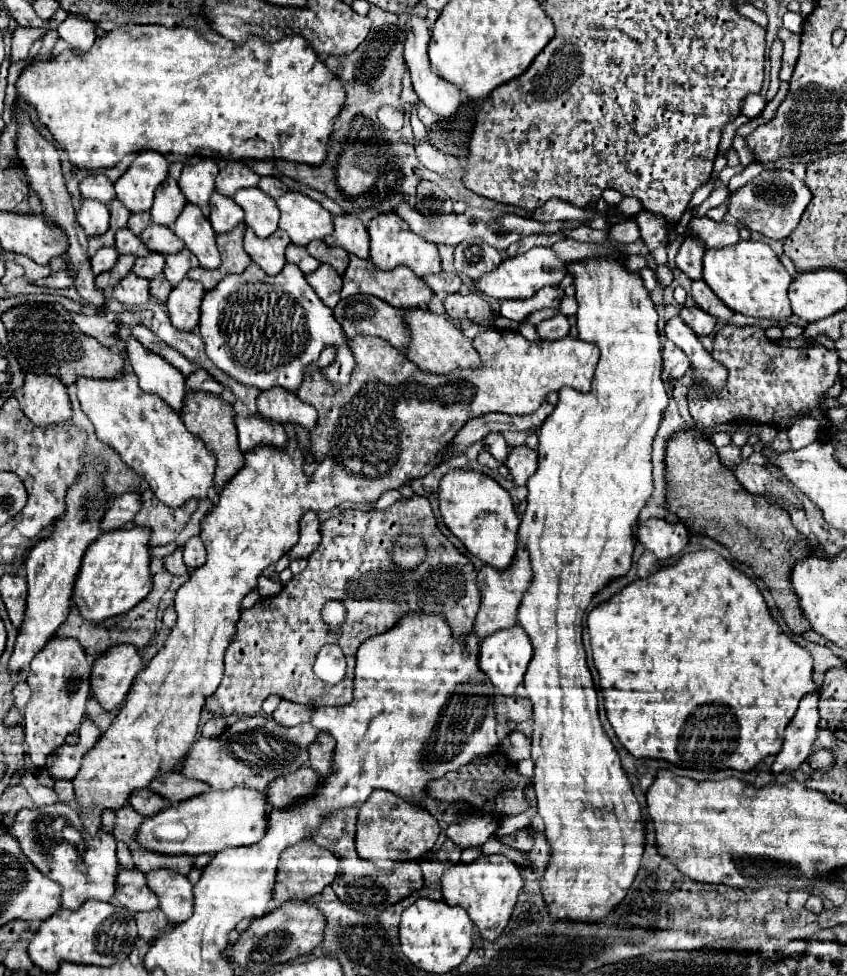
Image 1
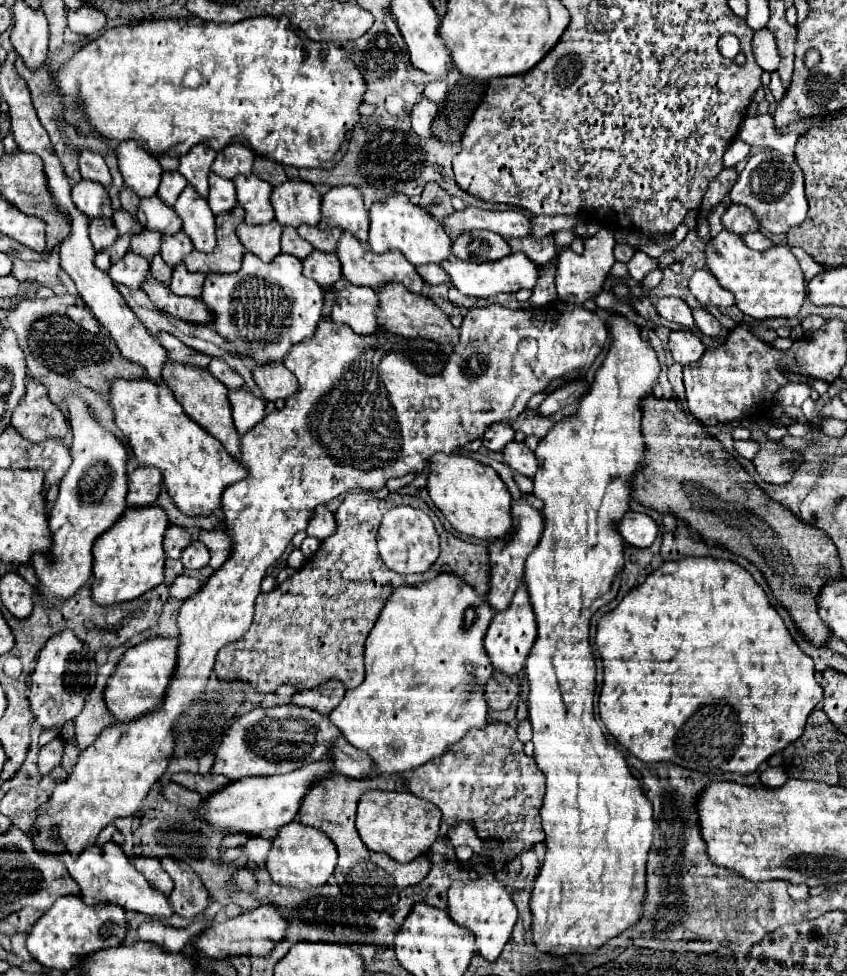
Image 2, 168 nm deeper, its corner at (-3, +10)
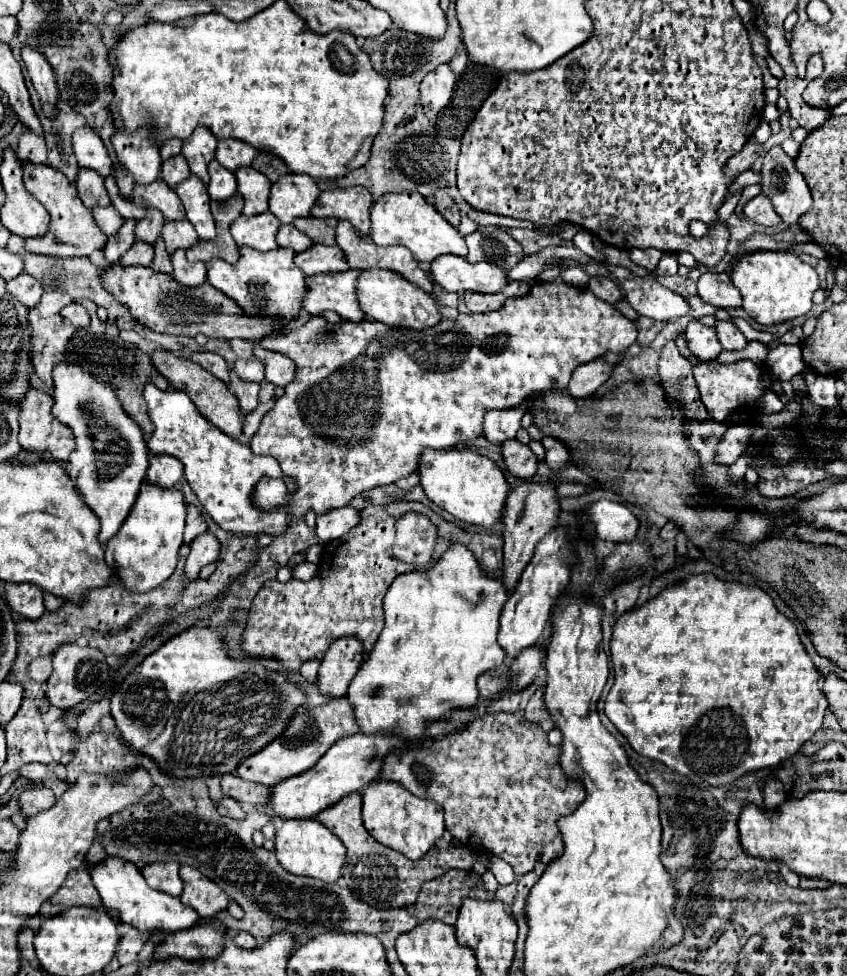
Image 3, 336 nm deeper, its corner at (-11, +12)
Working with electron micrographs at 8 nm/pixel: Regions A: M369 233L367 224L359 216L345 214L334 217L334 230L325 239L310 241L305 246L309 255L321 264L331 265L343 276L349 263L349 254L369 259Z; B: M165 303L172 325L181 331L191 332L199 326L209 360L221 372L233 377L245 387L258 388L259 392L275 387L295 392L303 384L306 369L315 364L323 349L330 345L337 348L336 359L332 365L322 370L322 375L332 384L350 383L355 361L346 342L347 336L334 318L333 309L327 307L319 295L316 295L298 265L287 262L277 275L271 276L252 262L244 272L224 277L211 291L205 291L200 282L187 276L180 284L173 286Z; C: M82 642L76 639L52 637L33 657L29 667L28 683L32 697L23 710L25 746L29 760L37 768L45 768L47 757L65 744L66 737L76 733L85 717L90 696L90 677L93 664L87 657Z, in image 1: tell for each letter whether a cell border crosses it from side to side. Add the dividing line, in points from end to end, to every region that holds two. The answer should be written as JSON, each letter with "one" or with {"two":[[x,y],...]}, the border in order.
{"A":{"two":[[323,239],[327,244],[341,247],[348,254]]},"B":{"two":[[205,291],[199,305],[199,325]]},"C":"one"}

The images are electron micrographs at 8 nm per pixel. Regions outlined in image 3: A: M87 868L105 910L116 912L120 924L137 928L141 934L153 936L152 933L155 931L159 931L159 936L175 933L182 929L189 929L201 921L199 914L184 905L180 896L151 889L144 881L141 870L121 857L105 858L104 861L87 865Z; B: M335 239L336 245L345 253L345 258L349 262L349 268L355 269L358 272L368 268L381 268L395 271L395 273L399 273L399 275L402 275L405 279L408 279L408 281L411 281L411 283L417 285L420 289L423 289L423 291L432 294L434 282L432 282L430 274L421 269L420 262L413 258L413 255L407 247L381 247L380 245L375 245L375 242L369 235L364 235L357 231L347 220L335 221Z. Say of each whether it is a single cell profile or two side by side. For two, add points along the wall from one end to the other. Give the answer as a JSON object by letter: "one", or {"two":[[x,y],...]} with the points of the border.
{"A":"one","B":"one"}

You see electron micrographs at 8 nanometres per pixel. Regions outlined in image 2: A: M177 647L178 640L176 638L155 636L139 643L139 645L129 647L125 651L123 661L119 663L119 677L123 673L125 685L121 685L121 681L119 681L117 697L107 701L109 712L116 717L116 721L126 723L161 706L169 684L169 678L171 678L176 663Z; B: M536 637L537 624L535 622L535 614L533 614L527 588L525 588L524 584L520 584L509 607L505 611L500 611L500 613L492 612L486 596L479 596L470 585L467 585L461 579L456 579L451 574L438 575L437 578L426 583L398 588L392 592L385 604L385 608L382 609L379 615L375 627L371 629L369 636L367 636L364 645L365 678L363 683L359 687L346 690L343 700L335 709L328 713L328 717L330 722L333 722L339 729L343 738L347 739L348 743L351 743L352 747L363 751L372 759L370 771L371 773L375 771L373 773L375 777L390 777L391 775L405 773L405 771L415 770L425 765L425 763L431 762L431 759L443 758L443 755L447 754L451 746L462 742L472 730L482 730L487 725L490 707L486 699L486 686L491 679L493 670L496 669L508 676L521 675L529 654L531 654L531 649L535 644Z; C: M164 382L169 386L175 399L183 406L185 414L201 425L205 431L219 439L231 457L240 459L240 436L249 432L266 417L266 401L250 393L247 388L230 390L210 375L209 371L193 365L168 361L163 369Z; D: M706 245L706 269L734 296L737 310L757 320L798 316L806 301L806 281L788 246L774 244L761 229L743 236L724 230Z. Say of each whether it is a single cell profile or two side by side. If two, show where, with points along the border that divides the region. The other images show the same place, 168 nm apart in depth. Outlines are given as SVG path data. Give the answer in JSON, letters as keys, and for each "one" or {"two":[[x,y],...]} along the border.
{"A":"one","B":{"two":[[494,612],[483,637],[484,651],[494,668]]},"C":{"two":[[230,390],[227,395],[232,421],[235,430],[240,435]]},"D":{"two":[[741,236],[740,238],[747,245],[758,250],[763,250],[774,244]]}}

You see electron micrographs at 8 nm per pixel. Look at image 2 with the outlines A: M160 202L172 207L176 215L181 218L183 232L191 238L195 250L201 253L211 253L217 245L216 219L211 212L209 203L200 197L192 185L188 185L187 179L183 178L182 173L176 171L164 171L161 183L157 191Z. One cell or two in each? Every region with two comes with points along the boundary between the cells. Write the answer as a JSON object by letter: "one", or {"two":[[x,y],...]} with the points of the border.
{"A":{"two":[[188,185],[178,196],[173,207]]}}

